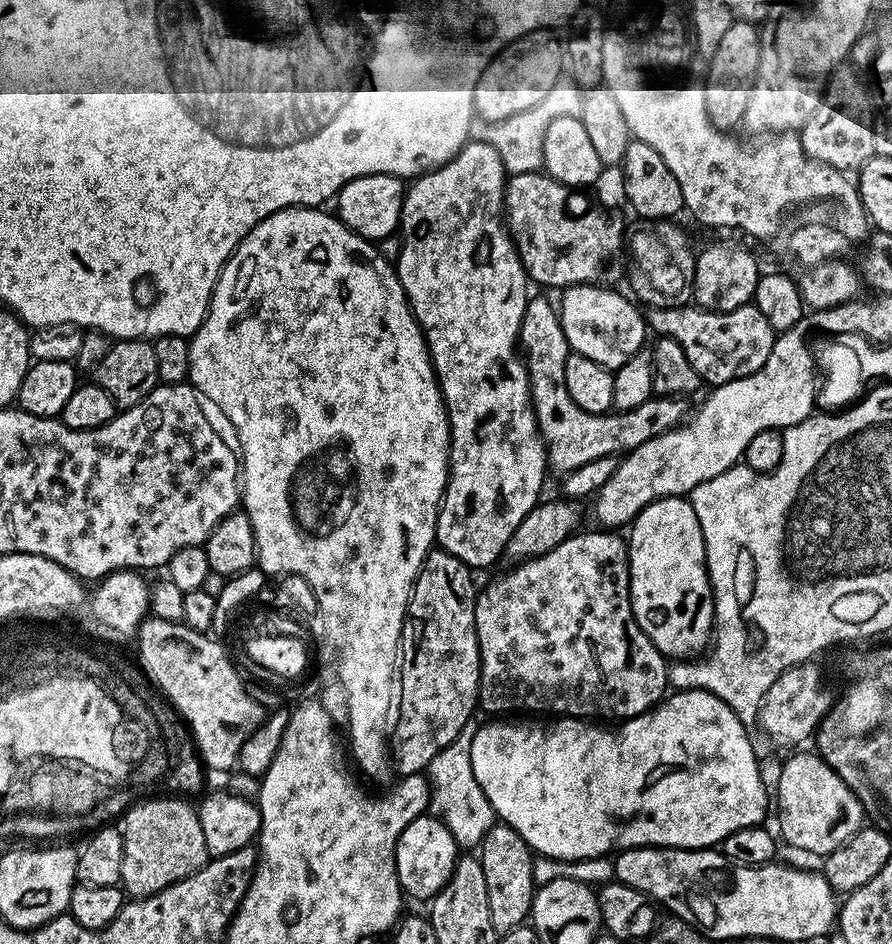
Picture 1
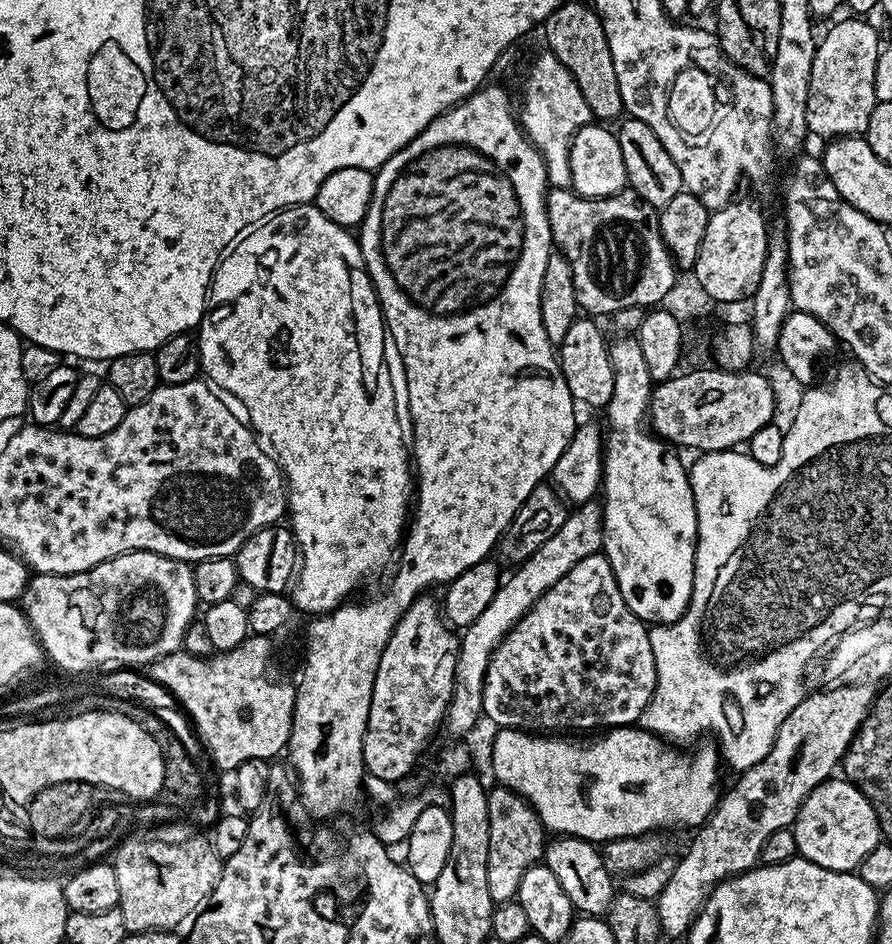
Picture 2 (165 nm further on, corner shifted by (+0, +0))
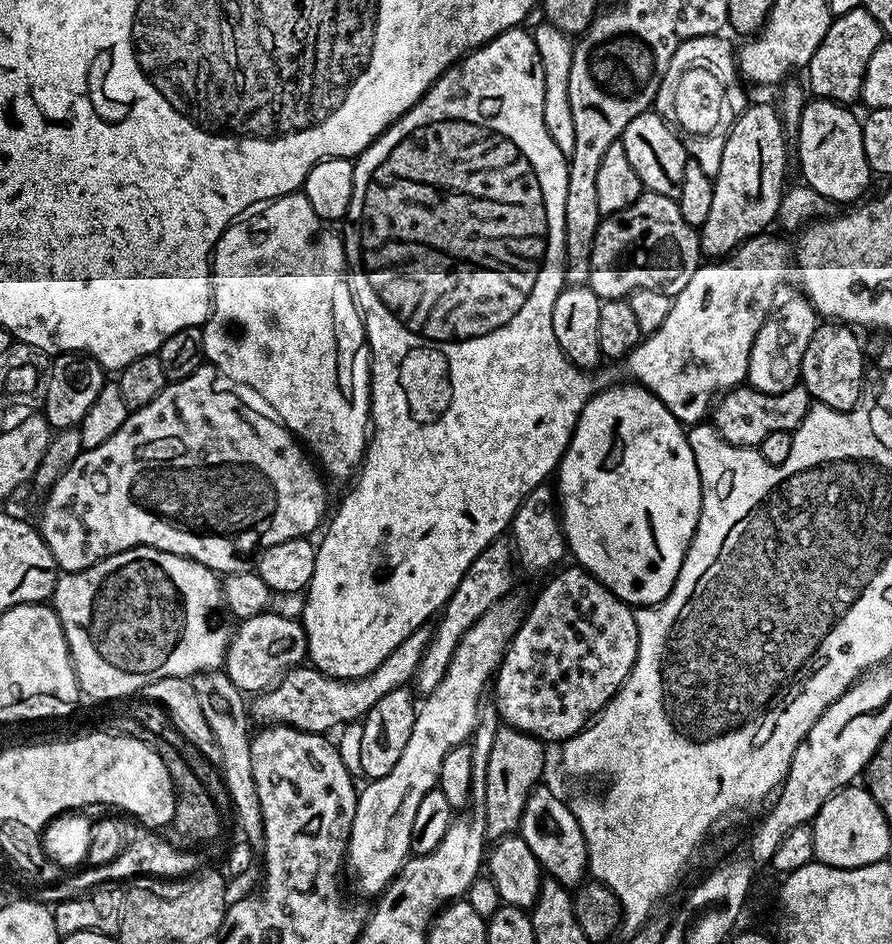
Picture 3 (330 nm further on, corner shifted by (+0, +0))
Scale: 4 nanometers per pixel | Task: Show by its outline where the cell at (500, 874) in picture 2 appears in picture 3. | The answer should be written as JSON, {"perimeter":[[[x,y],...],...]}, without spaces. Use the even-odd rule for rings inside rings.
{"perimeter":[[[502,726],[494,734],[494,750],[490,750],[490,762],[486,762],[486,798],[483,802],[486,837],[489,841],[495,842],[503,836],[519,833],[528,795],[541,783],[544,748],[545,741],[517,728]]]}

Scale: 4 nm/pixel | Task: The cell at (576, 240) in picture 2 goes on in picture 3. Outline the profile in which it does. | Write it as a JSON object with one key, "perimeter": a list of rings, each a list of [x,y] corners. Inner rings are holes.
{"perimeter":[[[641,191],[630,207],[605,215],[598,226],[594,250],[590,254],[587,287],[592,288],[601,301],[625,299],[624,272],[620,272],[616,264],[620,264],[620,252],[624,252],[624,248],[632,248],[632,244],[644,244],[644,280],[652,276],[648,268],[660,268],[656,284],[668,284],[668,280],[676,280],[676,272],[680,272],[680,291],[686,282],[690,282],[690,278],[694,278],[694,270],[698,270],[702,263],[700,233],[688,225],[686,218],[682,218],[682,210],[678,210],[675,199],[666,194]],[[644,228],[648,228],[648,232],[680,232],[680,244],[668,244],[668,240],[656,240],[656,244],[648,244],[648,240],[640,240],[640,236],[644,236]]]}

